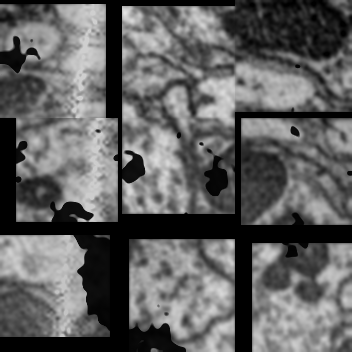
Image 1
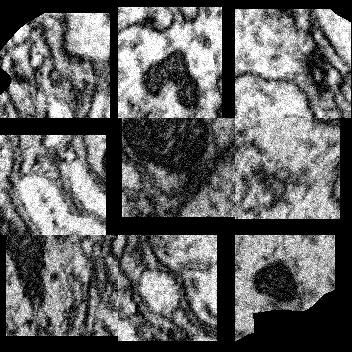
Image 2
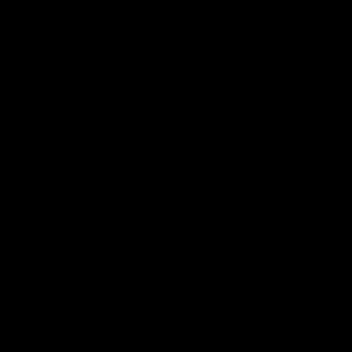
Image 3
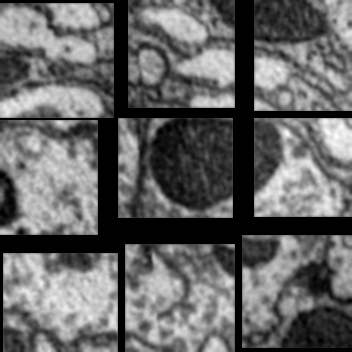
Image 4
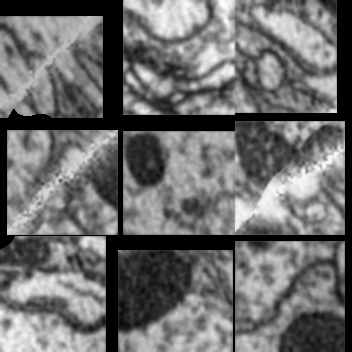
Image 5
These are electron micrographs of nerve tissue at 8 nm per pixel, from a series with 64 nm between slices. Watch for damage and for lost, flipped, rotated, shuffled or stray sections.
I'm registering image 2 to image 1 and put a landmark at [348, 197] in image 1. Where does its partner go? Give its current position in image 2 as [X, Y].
[98, 73]

